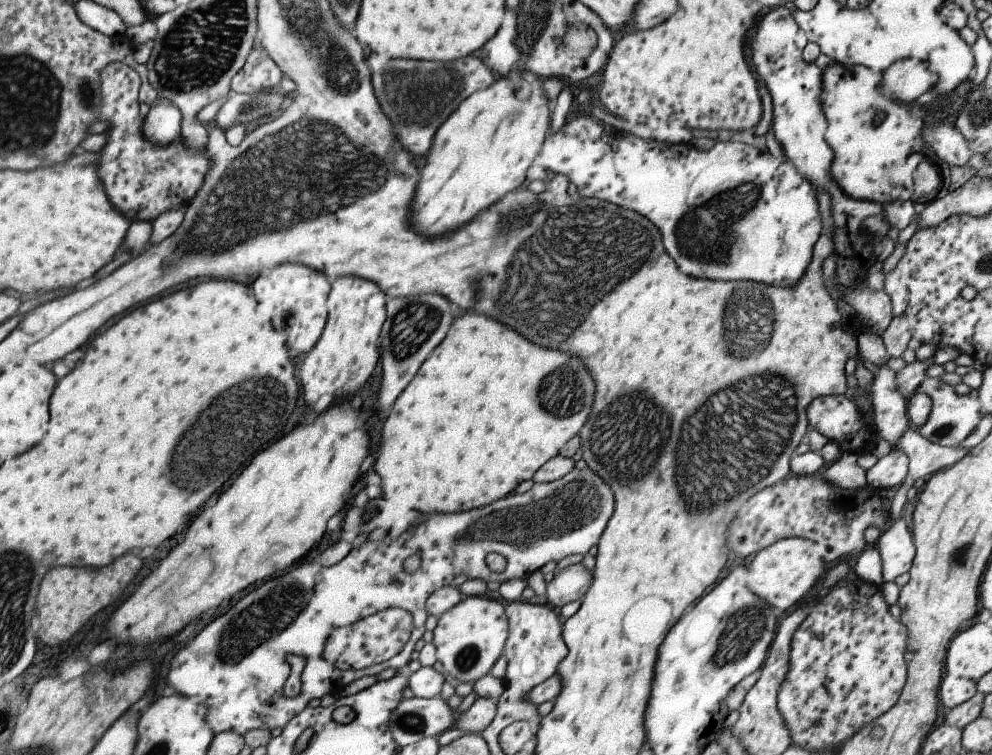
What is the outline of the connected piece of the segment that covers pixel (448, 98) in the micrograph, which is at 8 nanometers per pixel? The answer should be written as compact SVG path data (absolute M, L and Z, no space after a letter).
M377 54L367 56L371 72L371 84L383 114L393 125L394 135L403 149L415 156L427 154L434 134L441 123L467 96L465 82L471 78L483 78L485 86L495 79L493 72L475 56L439 63L437 61L383 60Z

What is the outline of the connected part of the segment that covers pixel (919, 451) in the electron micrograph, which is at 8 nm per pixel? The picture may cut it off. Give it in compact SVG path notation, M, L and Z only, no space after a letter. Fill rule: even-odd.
M908 429L897 440L897 449L907 458L907 476L903 478L892 503L888 504L889 520L897 522L902 518L907 490L917 478L927 478L935 472L947 468L967 454L965 448L941 447L922 438L915 429Z

